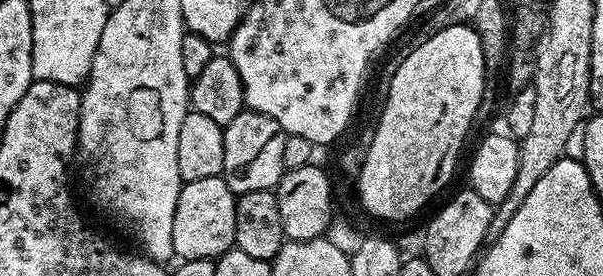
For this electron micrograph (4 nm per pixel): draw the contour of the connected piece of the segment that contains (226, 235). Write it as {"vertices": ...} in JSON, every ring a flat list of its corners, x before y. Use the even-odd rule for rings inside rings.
{"vertices":[[222,175,201,177,201,181,183,184,177,197,177,209,173,213,173,249,180,260,218,259,235,247,235,201,237,196,230,191]]}

